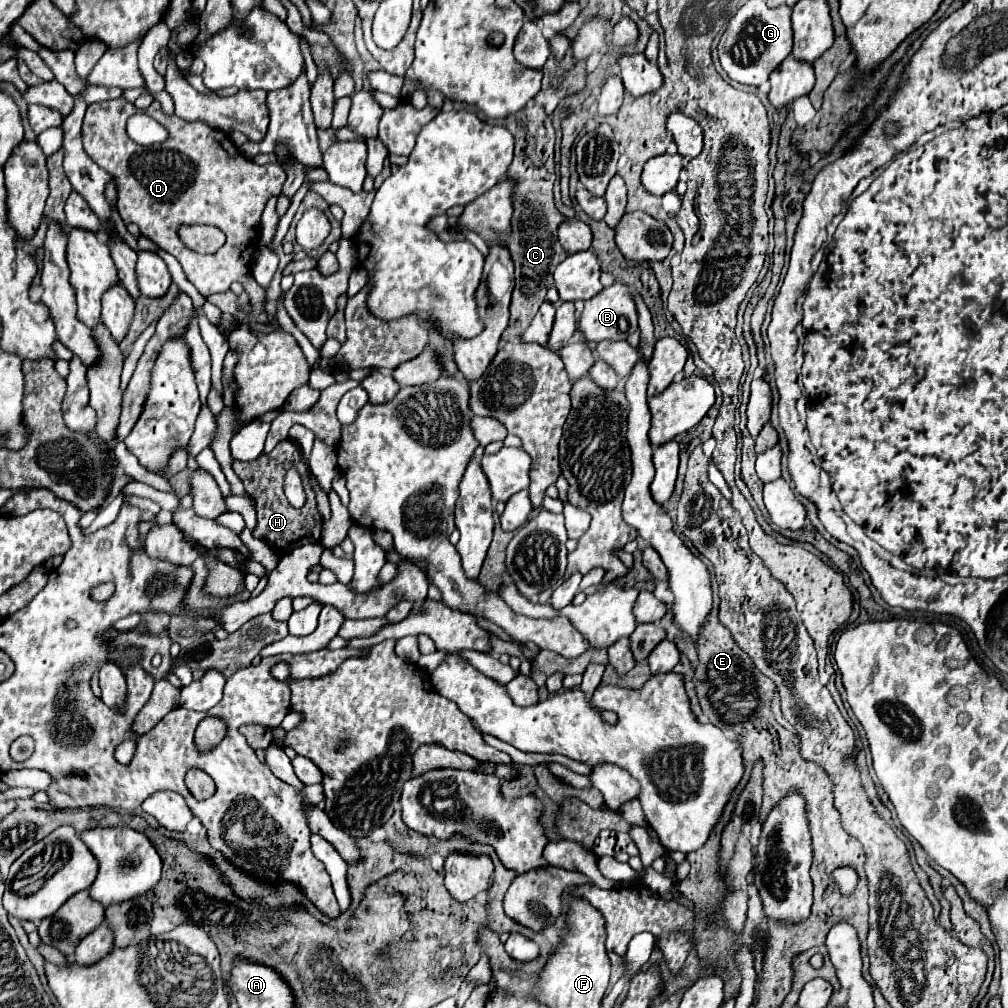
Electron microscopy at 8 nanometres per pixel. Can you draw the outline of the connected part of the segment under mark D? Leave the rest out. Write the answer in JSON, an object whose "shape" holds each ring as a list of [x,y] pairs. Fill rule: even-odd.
{"shape":[[[119,98],[119,100],[109,100],[105,104],[97,102],[97,104],[89,104],[85,118],[83,118],[83,148],[89,154],[89,158],[93,162],[97,162],[103,170],[107,170],[109,174],[113,174],[113,178],[117,180],[117,192],[119,192],[119,214],[123,218],[125,224],[135,222],[139,226],[139,230],[151,238],[159,248],[167,250],[169,254],[173,254],[179,264],[183,266],[183,272],[187,274],[187,278],[195,284],[195,288],[203,294],[203,296],[211,296],[217,292],[227,292],[229,286],[233,282],[241,282],[243,288],[247,290],[249,296],[249,320],[267,322],[267,314],[265,314],[265,290],[255,282],[253,274],[251,274],[251,262],[255,256],[255,250],[259,246],[259,222],[261,222],[261,214],[265,208],[265,202],[269,200],[269,196],[281,194],[283,184],[286,180],[285,171],[278,164],[268,164],[259,166],[247,158],[243,158],[243,154],[239,154],[237,146],[231,142],[229,146],[229,136],[207,126],[205,122],[183,122],[177,116],[167,116],[163,114],[161,106],[157,100],[151,102],[149,108],[145,108],[143,112],[149,114],[151,118],[159,120],[159,124],[163,124],[169,130],[169,140],[163,144],[153,144],[153,146],[141,146],[135,144],[125,130],[127,118],[137,114],[139,110]],[[181,224],[211,224],[217,226],[225,236],[227,242],[219,248],[219,252],[215,254],[197,254],[193,250],[189,250],[177,236],[177,228]]]}

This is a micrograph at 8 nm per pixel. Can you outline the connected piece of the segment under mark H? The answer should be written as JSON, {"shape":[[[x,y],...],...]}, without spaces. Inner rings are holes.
{"shape":[[[281,440],[269,454],[261,454],[257,460],[251,460],[251,462],[235,460],[233,462],[235,474],[241,478],[241,482],[247,488],[247,494],[255,500],[255,506],[257,506],[257,526],[253,530],[253,536],[259,540],[265,540],[279,554],[287,552],[287,544],[291,550],[299,544],[309,544],[309,542],[321,540],[323,518],[317,510],[317,502],[315,502],[315,494],[313,494],[311,486],[305,488],[307,502],[303,508],[293,508],[283,492],[285,474],[293,464],[297,464],[297,460],[301,458],[299,454],[301,452],[299,452],[297,444],[293,444],[291,440]]]}

